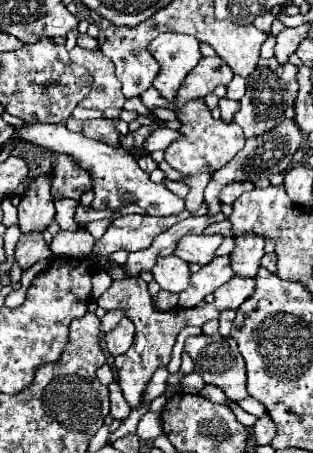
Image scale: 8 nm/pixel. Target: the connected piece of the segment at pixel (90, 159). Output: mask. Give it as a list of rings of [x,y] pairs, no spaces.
[[[28,123],[26,127],[16,131],[18,137],[26,139],[26,141],[34,141],[54,153],[68,153],[74,159],[78,159],[78,163],[86,169],[90,169],[90,175],[94,177],[94,195],[96,199],[92,201],[94,209],[120,209],[126,205],[124,195],[132,195],[138,207],[142,207],[148,215],[154,217],[168,217],[174,213],[184,211],[184,199],[174,195],[164,183],[154,183],[150,179],[150,175],[146,171],[142,171],[138,167],[138,163],[134,161],[134,157],[130,157],[128,151],[124,149],[110,149],[110,145],[104,145],[100,141],[90,141],[86,137],[82,137],[80,133],[72,133],[66,129],[64,123],[56,123],[56,125],[44,125],[44,123]]]

